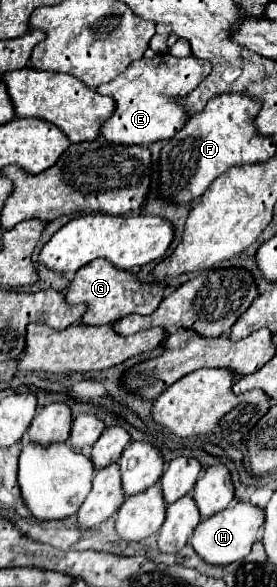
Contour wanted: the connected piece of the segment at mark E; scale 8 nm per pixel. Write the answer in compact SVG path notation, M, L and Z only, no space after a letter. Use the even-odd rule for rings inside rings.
M155 55L153 59L139 59L133 65L129 65L119 77L115 77L109 83L103 83L97 87L97 93L101 95L109 95L115 101L115 111L111 115L109 121L105 121L99 129L99 137L103 137L109 143L117 143L117 145L149 145L153 141L161 141L161 139L171 139L175 137L175 133L185 125L187 115L185 109L171 101L171 95L187 95L189 91L193 91L203 77L207 77L211 71L211 63L205 59L197 59L197 57L185 57L185 59L177 59L173 55Z

